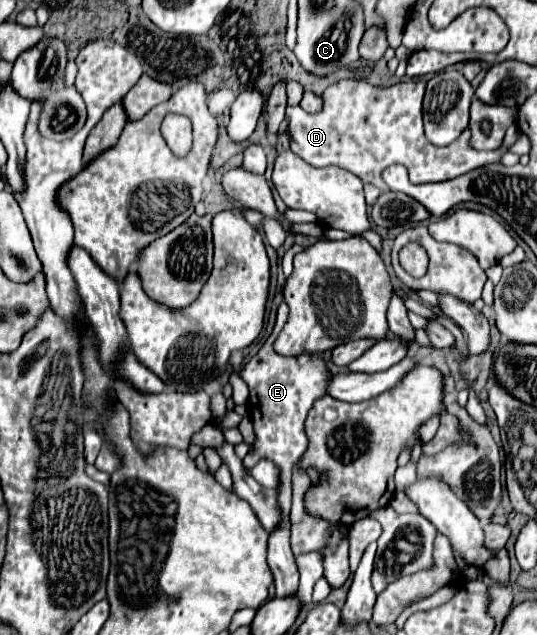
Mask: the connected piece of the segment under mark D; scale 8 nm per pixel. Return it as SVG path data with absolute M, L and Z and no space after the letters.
M341 79L323 93L323 109L307 115L299 105L287 107L287 131L291 135L291 151L313 167L341 167L357 175L363 183L373 183L381 191L389 191L381 183L381 171L393 163L409 169L411 183L447 181L469 173L487 163L497 163L509 145L519 137L517 125L507 129L505 145L493 153L469 149L469 129L465 129L453 145L435 147L427 143L423 133L421 101L425 93L423 81L405 81L391 87L375 87L363 79Z

